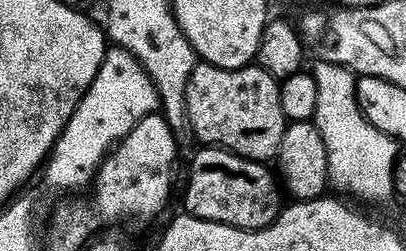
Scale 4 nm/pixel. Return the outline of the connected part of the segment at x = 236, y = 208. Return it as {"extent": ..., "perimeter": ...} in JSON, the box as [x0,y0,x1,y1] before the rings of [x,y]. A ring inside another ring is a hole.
{"extent":[185,146,284,230],"perimeter":[[[202,146],[199,149],[190,160],[190,177],[186,180],[185,211],[189,215],[251,230],[267,228],[277,220],[284,207],[283,193],[279,181],[274,181],[263,161],[237,156],[225,148]]]}

